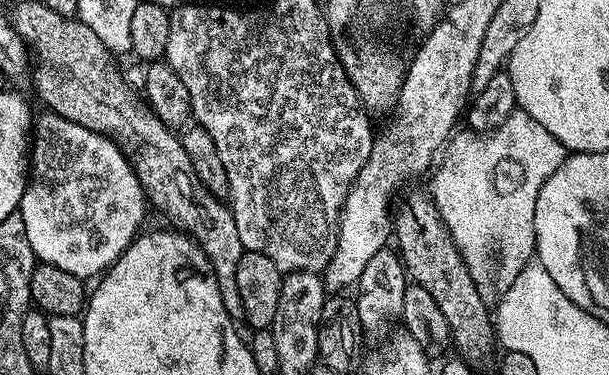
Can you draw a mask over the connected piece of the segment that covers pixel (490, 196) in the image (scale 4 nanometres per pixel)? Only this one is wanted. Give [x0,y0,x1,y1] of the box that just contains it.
[430,112,566,296]

